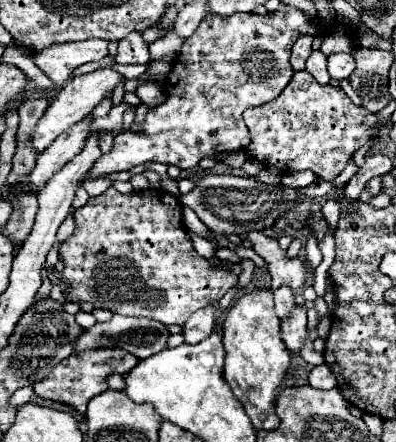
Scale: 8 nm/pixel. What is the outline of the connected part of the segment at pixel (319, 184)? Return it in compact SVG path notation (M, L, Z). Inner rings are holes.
M317 179L317 181L315 181L315 183L311 183L309 187L299 189L299 193L301 193L301 195L305 195L305 197L325 197L331 189L333 189L333 185L331 185L331 183L323 181L323 179Z

